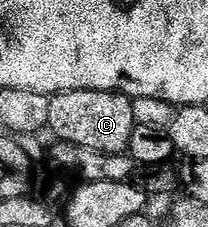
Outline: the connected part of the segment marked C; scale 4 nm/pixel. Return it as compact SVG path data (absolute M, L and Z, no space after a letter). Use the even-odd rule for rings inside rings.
M73 90L58 92L51 97L47 128L55 131L54 139L76 144L89 150L107 153L126 153L131 147L131 135L135 129L132 97L121 92L101 90Z

